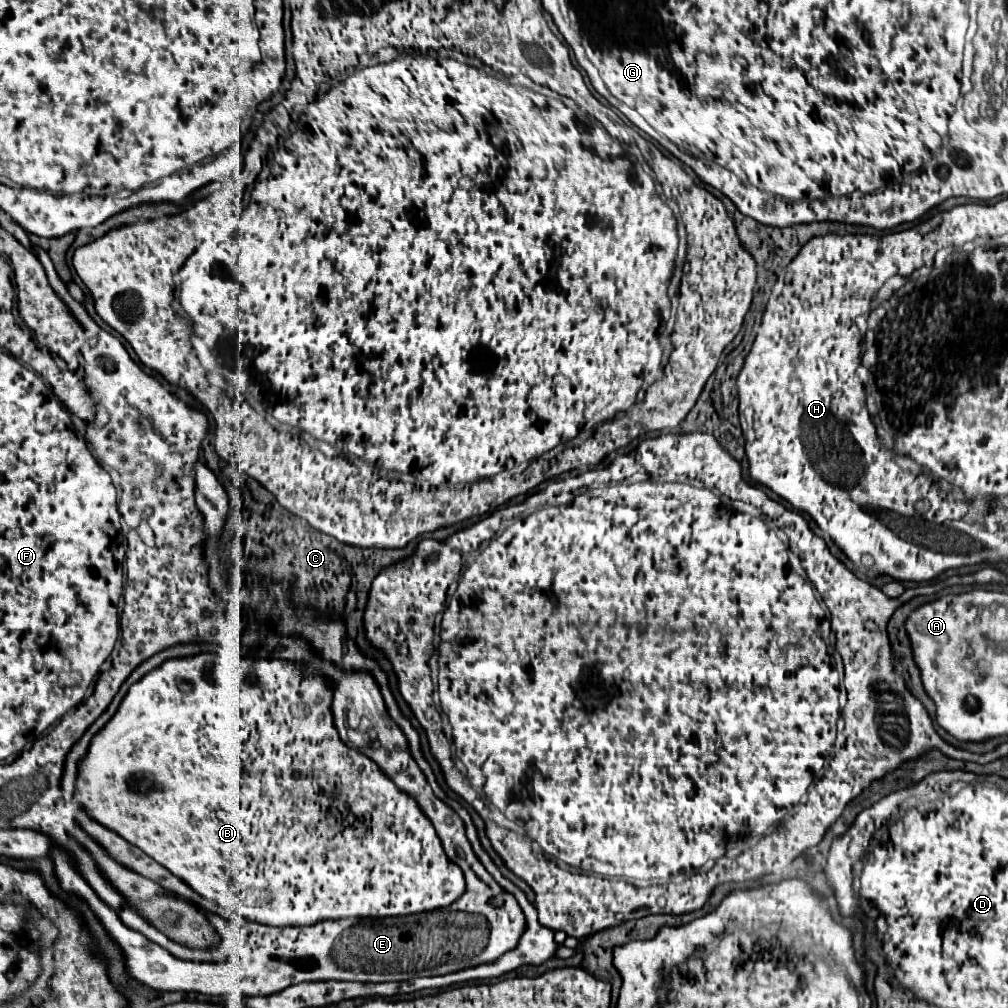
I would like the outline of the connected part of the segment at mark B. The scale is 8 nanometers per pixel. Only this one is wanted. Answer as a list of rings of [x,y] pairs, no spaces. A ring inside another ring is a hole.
[[[207,652],[203,654],[203,662],[195,666],[195,658],[169,658],[149,674],[145,674],[123,698],[119,710],[115,716],[93,736],[91,746],[85,754],[85,758],[77,764],[77,780],[75,780],[75,802],[81,804],[81,808],[99,822],[101,826],[117,832],[121,838],[131,842],[143,852],[149,852],[149,856],[159,862],[165,868],[171,868],[171,874],[181,878],[187,886],[191,886],[195,892],[199,892],[203,898],[217,902],[221,908],[233,910],[239,916],[259,922],[265,926],[309,926],[323,920],[341,920],[341,918],[387,918],[387,916],[407,916],[407,914],[419,914],[435,908],[443,908],[453,904],[465,894],[465,876],[463,870],[451,862],[441,846],[441,840],[431,826],[431,820],[423,814],[417,800],[403,792],[371,758],[367,758],[363,752],[349,748],[335,728],[333,718],[333,696],[335,696],[335,682],[319,672],[309,672],[307,662],[291,662],[285,658],[253,658],[247,656],[245,664],[241,666],[239,674],[229,678],[229,674],[213,674],[207,678]],[[333,784],[341,786],[343,800],[351,804],[353,812],[359,818],[365,818],[369,822],[371,818],[371,830],[359,826],[353,822],[353,818],[347,818],[343,822],[341,832],[335,832],[329,828],[325,820],[325,810],[333,808],[335,812],[343,812],[343,806],[329,804],[323,796],[319,796],[319,790],[327,790]]]

